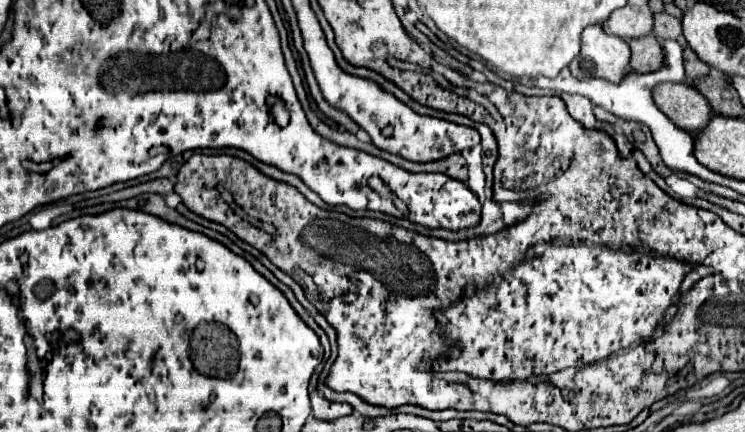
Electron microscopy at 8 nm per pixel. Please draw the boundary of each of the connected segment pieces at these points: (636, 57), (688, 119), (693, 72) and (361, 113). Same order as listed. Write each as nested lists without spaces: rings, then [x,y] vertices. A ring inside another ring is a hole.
[[[654,35],[628,39],[628,45],[632,49],[630,67],[634,71],[648,73],[648,71],[658,71],[664,67],[664,49]]]
[[[662,83],[654,89],[654,101],[680,129],[700,133],[708,119],[714,117],[706,97],[686,83]]]
[[[686,47],[684,49],[684,67],[686,67],[686,81],[694,83],[700,77],[706,77],[710,73],[710,67],[698,59],[698,55]]]
[[[310,57],[310,61],[318,85],[322,89],[322,95],[328,99],[328,103],[334,107],[342,107],[342,111],[350,119],[354,119],[362,129],[366,129],[368,135],[372,137],[372,143],[378,149],[388,149],[390,153],[396,153],[410,161],[434,161],[480,143],[480,135],[476,133],[476,129],[436,117],[418,115],[400,99],[396,99],[392,93],[378,87],[378,83],[372,85],[372,81],[368,79],[344,73],[334,57],[322,57],[322,59]]]

